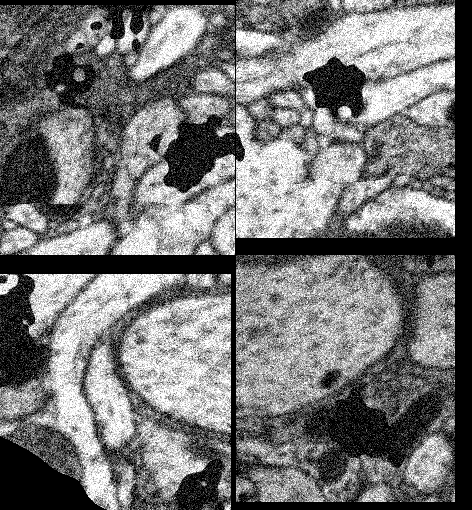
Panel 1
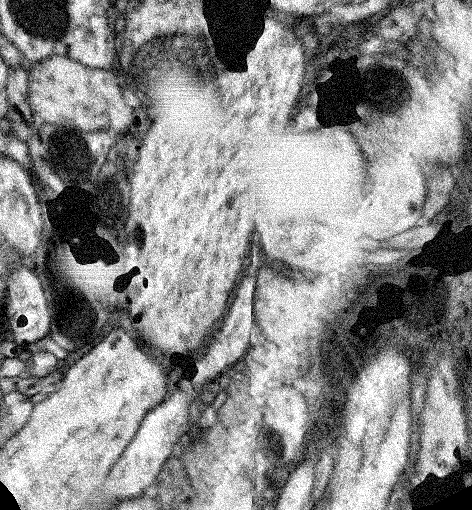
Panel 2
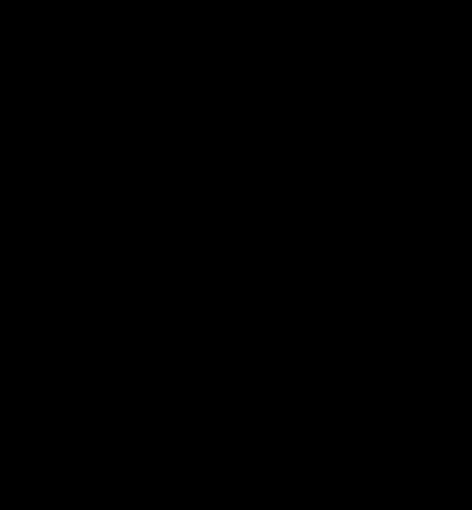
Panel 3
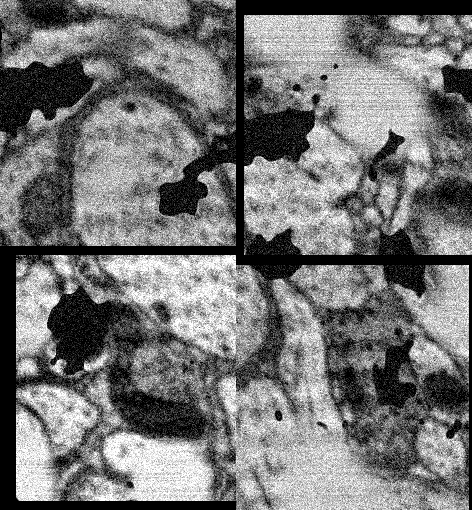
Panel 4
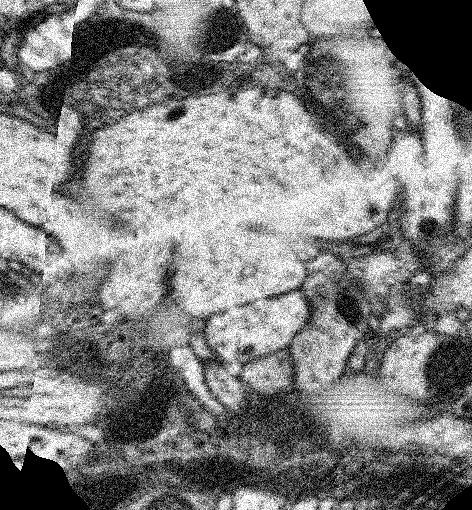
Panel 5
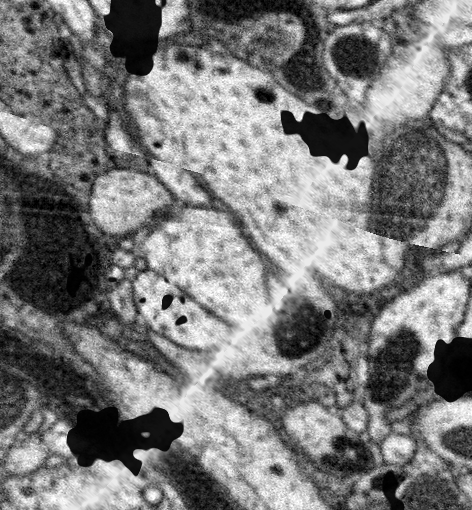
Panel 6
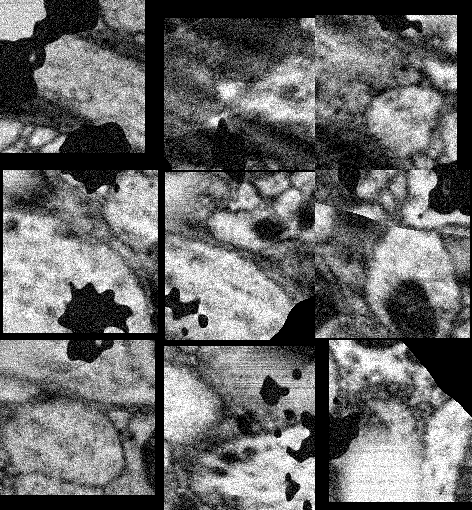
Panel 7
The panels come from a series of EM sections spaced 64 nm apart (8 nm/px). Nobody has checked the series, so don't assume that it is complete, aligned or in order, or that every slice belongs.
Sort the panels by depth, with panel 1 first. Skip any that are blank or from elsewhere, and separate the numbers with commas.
1, 4, 5, 2, 6, 7

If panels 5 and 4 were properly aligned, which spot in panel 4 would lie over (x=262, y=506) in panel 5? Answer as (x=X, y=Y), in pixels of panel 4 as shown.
(x=439, y=60)

